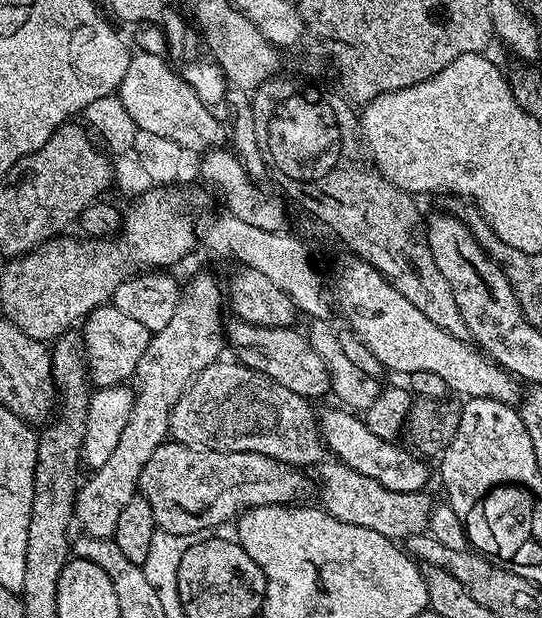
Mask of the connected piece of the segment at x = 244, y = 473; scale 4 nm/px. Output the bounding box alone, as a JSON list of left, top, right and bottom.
[140,441,316,537]

